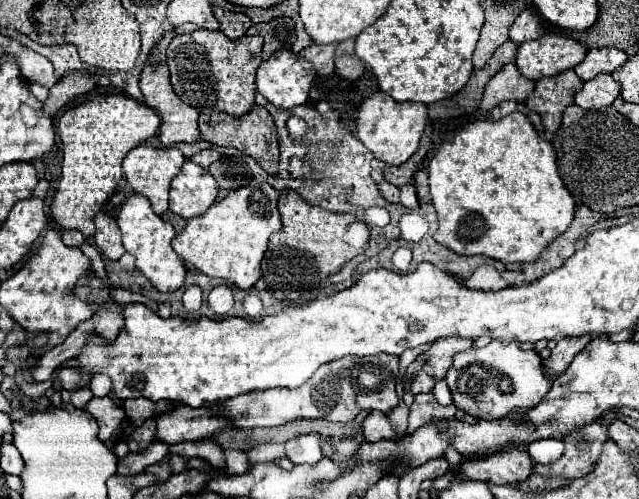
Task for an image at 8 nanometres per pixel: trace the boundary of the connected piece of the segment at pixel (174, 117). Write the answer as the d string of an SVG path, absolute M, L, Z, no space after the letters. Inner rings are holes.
M154 46L148 54L148 60L144 64L144 70L140 74L140 90L144 94L144 102L156 110L162 118L162 126L160 126L160 132L158 132L158 138L164 146L174 146L178 142L196 142L200 138L200 132L198 132L198 110L184 104L172 84L170 84L170 70L168 70L168 64L166 64L166 46Z

